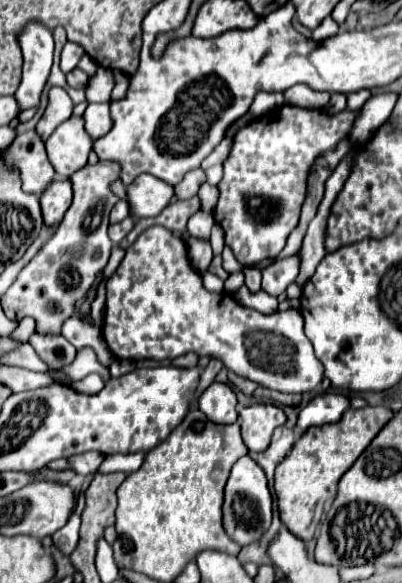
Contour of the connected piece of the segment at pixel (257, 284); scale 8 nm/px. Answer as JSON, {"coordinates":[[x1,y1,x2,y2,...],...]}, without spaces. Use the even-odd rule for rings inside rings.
{"coordinates":[[245,269,243,273,245,273,245,285,247,285,247,289,251,293,261,291,261,271,257,271,257,269]]}

